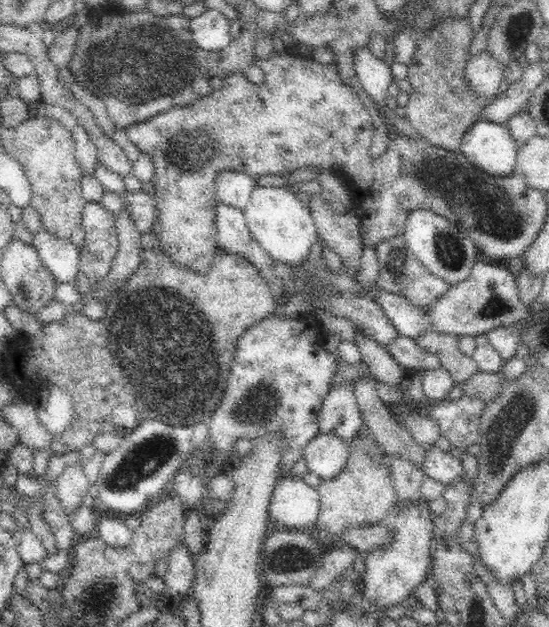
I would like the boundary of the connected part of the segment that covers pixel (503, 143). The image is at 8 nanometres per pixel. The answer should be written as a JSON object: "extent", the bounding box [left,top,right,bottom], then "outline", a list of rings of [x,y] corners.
{"extent":[461,119,518,178],"outline":[[[480,119],[463,138],[461,151],[469,165],[497,178],[516,174],[518,146],[505,125]]]}

